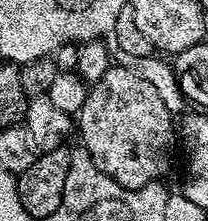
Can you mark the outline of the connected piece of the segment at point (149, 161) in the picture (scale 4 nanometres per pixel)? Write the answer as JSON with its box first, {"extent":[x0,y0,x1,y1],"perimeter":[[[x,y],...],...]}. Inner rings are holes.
{"extent":[77,65,177,191],"perimeter":[[[112,65],[101,81],[90,84],[83,108],[77,116],[77,135],[79,131],[83,138],[80,139],[81,145],[106,175],[113,177],[117,185],[126,187],[128,191],[136,191],[160,178],[159,174],[171,155],[171,142],[177,139],[177,123],[171,119],[174,119],[173,112],[165,109],[165,101],[161,101],[157,89],[149,85],[145,77],[133,73],[129,65]]]}

